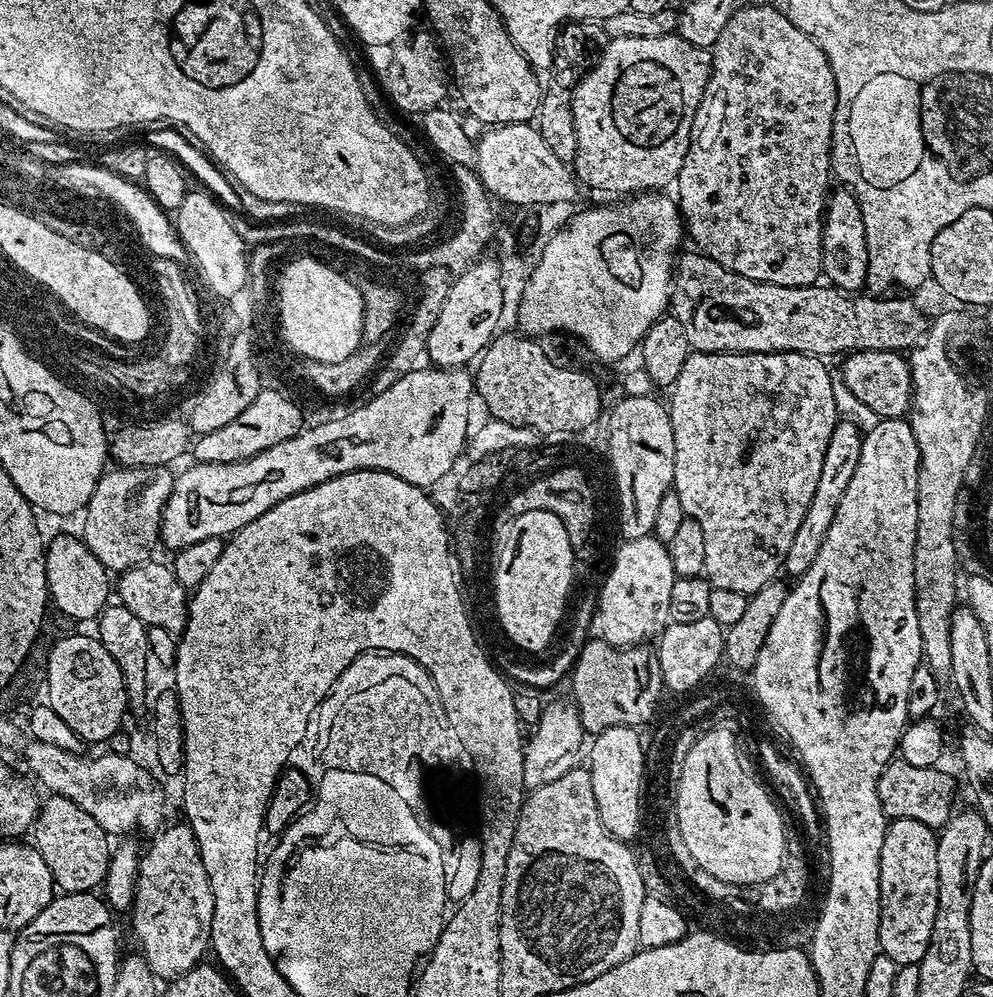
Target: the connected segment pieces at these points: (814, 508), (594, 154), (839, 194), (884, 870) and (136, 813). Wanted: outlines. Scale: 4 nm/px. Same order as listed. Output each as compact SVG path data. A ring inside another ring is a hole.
M841 419L834 426L830 442L826 442L826 458L822 458L822 474L818 474L814 498L806 509L802 523L798 525L798 534L794 534L794 539L790 542L790 550L786 550L783 571L789 572L792 578L803 576L806 570L810 570L810 566L814 566L814 558L818 558L818 550L822 550L822 542L826 542L830 522L834 522L834 514L838 514L838 502L842 502L842 494L846 494L850 478L854 478L858 458L862 458L863 441L862 432L850 421Z
M678 34L659 36L658 38L618 38L609 39L601 51L597 61L572 89L572 113L574 114L574 134L576 135L577 150L574 161L574 175L586 189L593 188L596 192L624 192L620 194L639 194L653 190L664 190L669 187L664 181L664 138L678 126L680 120L686 118L686 124L692 124L698 106L702 102L702 94L706 90L706 82L712 73L712 53L707 48L690 46L686 38Z
M836 186L828 193L822 226L822 276L829 285L845 293L856 294L868 283L868 247L866 226L862 226L862 210L851 188Z
M914 818L893 820L885 827L880 855L880 921L878 938L881 953L894 958L897 966L919 964L930 946L934 914L938 911L937 833Z
M26 736L25 740L24 760L33 772L35 783L45 784L49 793L70 798L70 802L82 806L109 837L124 838L136 834L132 832L139 828L152 834L165 823L164 792L138 761L131 760L131 755L88 756L50 746L50 742L26 739Z

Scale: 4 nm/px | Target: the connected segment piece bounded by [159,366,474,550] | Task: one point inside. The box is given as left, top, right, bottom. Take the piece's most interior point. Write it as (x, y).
(416, 430)

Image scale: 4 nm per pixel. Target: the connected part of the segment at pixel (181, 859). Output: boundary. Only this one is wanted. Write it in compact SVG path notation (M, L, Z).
M184 822L169 826L170 825L167 825L155 833L155 836L152 838L154 840L150 848L146 848L143 856L141 857L139 878L136 883L136 898L130 910L130 917L132 916L132 928L141 948L139 948L139 951L151 967L152 972L162 980L164 980L164 978L166 978L165 980L175 979L177 976L188 972L190 969L196 967L197 964L201 963L201 960L205 957L203 956L204 952L207 953L207 950L211 945L214 912L214 896L213 891L210 890L209 874L206 873L206 866L204 866L204 863L202 862L201 852L198 850L197 840L194 838L192 828Z

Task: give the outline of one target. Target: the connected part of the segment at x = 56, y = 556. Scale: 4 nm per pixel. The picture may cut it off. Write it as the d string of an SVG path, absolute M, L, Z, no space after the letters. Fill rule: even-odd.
M79 535L49 539L44 550L44 565L51 607L56 607L62 615L69 616L72 620L92 622L103 608L108 607L110 573L102 566L102 562L98 562L98 558L94 558L94 554L84 545Z

